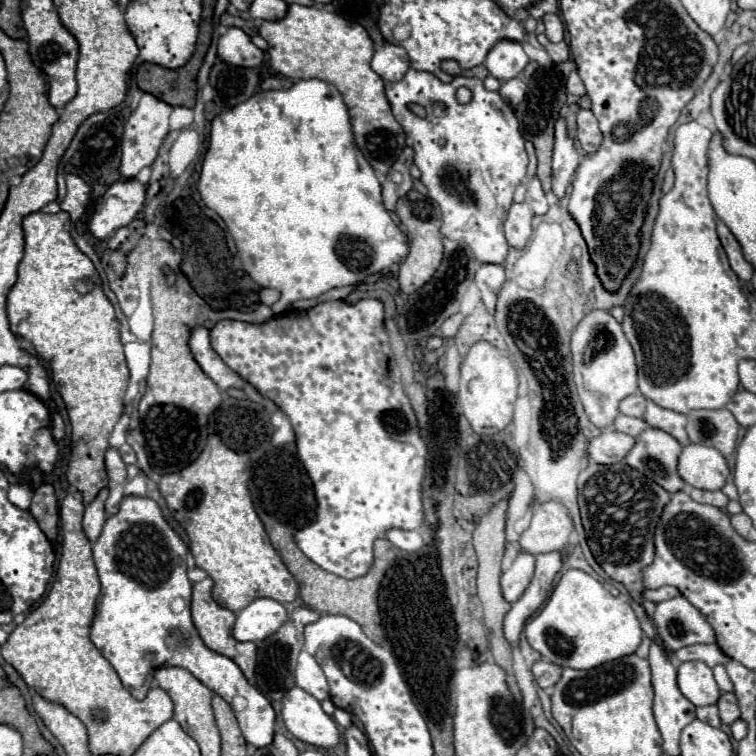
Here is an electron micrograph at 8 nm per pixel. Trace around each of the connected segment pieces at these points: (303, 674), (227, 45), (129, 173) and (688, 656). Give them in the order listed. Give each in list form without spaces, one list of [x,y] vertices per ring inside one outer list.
[[[303,627],[303,649],[299,655],[299,663],[297,663],[297,671],[295,671],[295,681],[301,689],[305,689],[307,693],[311,693],[315,699],[323,701],[323,711],[327,715],[333,715],[335,705],[331,701],[331,687],[329,681],[325,679],[323,669],[319,667],[319,663],[313,659],[313,655],[309,655],[309,651],[305,649],[305,627]]]
[[[229,27],[217,43],[217,53],[223,61],[237,67],[259,67],[263,63],[263,51],[239,27]]]
[[[143,93],[139,107],[131,113],[131,117],[125,123],[125,133],[123,133],[123,159],[121,159],[121,175],[123,179],[131,179],[135,177],[143,167],[151,165],[159,153],[159,147],[165,139],[165,135],[169,133],[169,115],[171,115],[173,107],[169,103],[165,103],[163,99],[151,95],[151,93]]]
[[[691,645],[691,647],[683,647],[681,651],[675,653],[677,659],[683,661],[703,661],[709,667],[715,665],[727,665],[731,659],[719,649],[719,645]]]

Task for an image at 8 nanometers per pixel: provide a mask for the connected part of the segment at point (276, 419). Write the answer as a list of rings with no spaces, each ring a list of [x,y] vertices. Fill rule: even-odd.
[[[277,409],[277,413],[273,415],[273,427],[275,427],[275,433],[273,433],[273,445],[275,447],[281,447],[285,443],[291,443],[295,437],[293,437],[293,431],[291,431],[291,425],[285,417],[285,413],[281,413]]]

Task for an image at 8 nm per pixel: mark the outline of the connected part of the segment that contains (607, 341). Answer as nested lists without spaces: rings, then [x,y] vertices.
[[[591,311],[573,333],[573,375],[585,413],[599,429],[613,425],[619,415],[619,403],[637,393],[637,365],[621,325],[607,311]]]

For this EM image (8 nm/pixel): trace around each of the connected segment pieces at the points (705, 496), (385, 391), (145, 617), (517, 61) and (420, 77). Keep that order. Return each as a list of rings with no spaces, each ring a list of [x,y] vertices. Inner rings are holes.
[[[689,489],[689,495],[699,501],[699,503],[707,503],[707,505],[713,505],[713,507],[719,507],[719,509],[725,509],[729,499],[723,491],[705,491],[705,489]]]
[[[363,299],[355,305],[349,305],[345,301],[329,301],[319,303],[315,309],[297,311],[289,315],[277,315],[269,319],[263,325],[253,323],[241,323],[241,321],[221,321],[211,329],[211,343],[213,349],[221,355],[221,359],[237,371],[245,381],[249,381],[263,397],[271,399],[279,409],[283,409],[293,425],[295,437],[297,437],[297,451],[301,457],[301,463],[305,463],[305,469],[309,471],[309,477],[315,485],[315,497],[317,497],[317,519],[295,533],[295,543],[299,549],[321,569],[335,573],[345,579],[357,579],[363,577],[371,565],[373,565],[373,543],[377,537],[381,537],[389,529],[419,529],[423,525],[423,479],[425,479],[425,467],[427,467],[427,443],[421,437],[417,417],[413,413],[413,407],[405,393],[401,391],[401,377],[397,365],[393,367],[391,359],[391,347],[389,339],[383,327],[383,305],[375,299]]]
[[[125,497],[119,511],[107,519],[101,537],[93,545],[93,559],[101,579],[101,597],[91,625],[91,641],[115,667],[127,689],[141,687],[149,671],[167,665],[185,667],[229,705],[237,697],[245,699],[247,705],[243,711],[235,711],[243,737],[253,747],[265,747],[273,741],[275,711],[271,703],[249,685],[235,661],[211,651],[201,641],[189,611],[191,585],[187,579],[185,555],[185,543],[165,521],[161,507],[153,499]],[[177,597],[187,601],[181,613],[171,611],[171,603]],[[147,653],[153,655],[153,659],[147,659]]]
[[[515,41],[495,43],[485,59],[485,67],[499,81],[509,81],[517,77],[527,63],[529,63],[529,57],[525,55],[523,45]]]
[[[409,69],[409,75],[397,83],[385,83],[387,99],[391,103],[395,119],[401,123],[407,135],[407,145],[415,151],[415,165],[421,171],[421,181],[429,189],[429,197],[439,203],[443,213],[441,235],[447,239],[465,241],[479,263],[497,263],[501,265],[507,257],[509,245],[505,243],[505,235],[501,231],[501,223],[505,221],[505,211],[513,203],[513,191],[525,177],[529,158],[525,153],[525,141],[519,133],[519,123],[513,109],[501,99],[499,93],[487,91],[481,79],[455,77],[451,83],[439,81],[433,73]],[[469,87],[473,99],[469,103],[457,103],[457,89]],[[409,103],[419,103],[427,109],[427,117],[421,119],[409,111]]]

